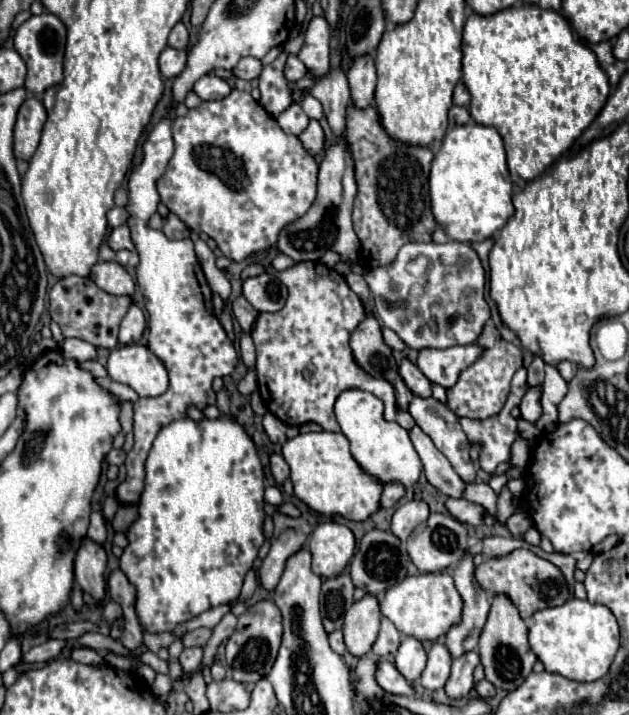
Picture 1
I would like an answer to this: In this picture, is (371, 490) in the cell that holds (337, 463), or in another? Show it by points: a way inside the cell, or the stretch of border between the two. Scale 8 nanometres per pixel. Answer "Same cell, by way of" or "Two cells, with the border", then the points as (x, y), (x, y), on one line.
Same cell, by way of (354, 476)

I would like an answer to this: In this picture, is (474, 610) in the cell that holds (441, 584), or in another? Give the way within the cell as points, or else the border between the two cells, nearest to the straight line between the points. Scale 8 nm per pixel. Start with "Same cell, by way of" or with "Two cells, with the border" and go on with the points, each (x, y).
Two cells, with the border (443, 640), (451, 627), (456, 627), (461, 623), (464, 607), (461, 594), (457, 591), (457, 587), (455, 587), (452, 575)

